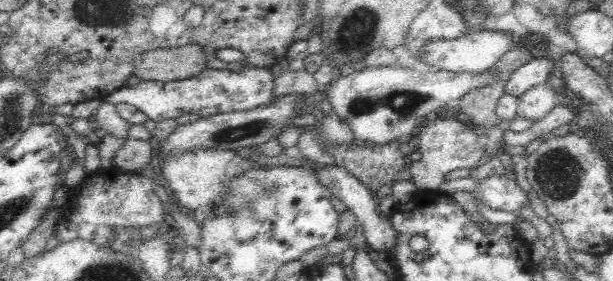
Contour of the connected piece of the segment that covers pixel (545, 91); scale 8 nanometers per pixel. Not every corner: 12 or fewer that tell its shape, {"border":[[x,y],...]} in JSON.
{"border":[[548,81],[517,99],[517,115],[540,121],[557,105]]}

